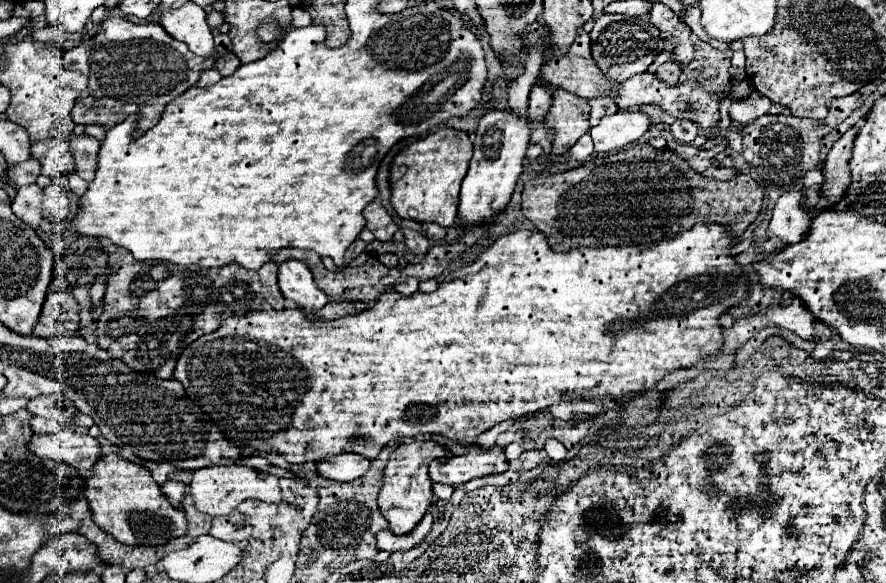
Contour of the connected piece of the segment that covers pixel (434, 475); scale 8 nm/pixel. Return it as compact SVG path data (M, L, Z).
M469 445L467 453L447 457L447 459L435 459L429 465L429 477L437 483L447 485L463 485L469 479L501 473L507 469L507 459L501 447L483 449L479 445Z

